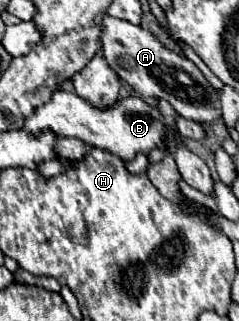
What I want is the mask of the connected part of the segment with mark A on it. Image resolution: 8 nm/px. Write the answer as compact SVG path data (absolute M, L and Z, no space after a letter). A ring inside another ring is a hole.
M109 17L103 19L103 47L101 47L107 63L115 67L115 73L127 81L139 95L143 97L157 97L165 99L173 105L173 109L187 119L213 123L221 117L221 103L219 91L203 77L199 67L187 59L181 51L171 49L169 45L161 43L151 31L143 29L141 25L133 25L125 19Z

